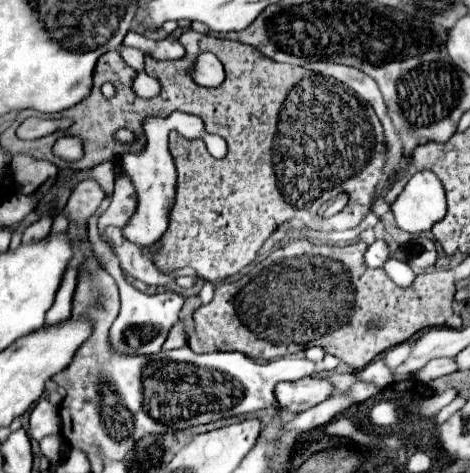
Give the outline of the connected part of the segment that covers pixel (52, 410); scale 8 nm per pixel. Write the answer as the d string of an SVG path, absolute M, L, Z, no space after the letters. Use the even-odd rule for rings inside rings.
M39 398L35 408L31 410L31 428L29 434L35 440L41 440L53 432L61 430L61 416L59 408L49 404L47 398Z

